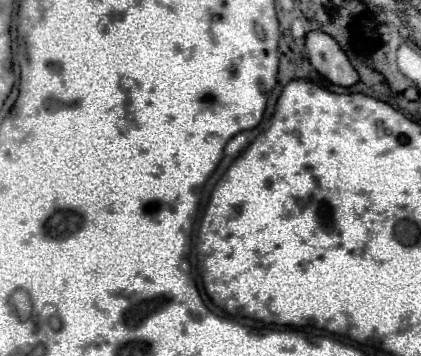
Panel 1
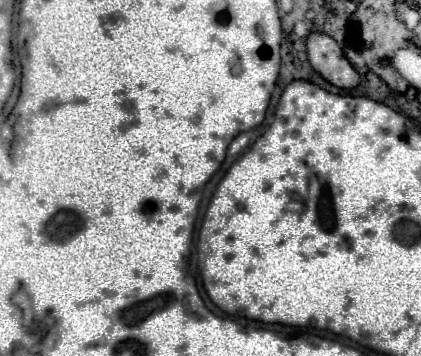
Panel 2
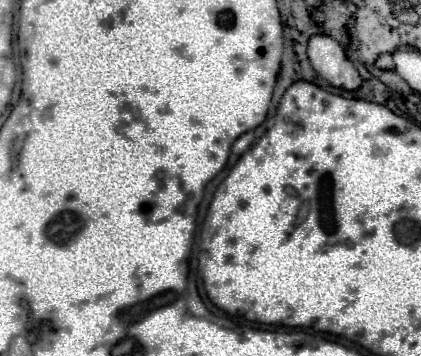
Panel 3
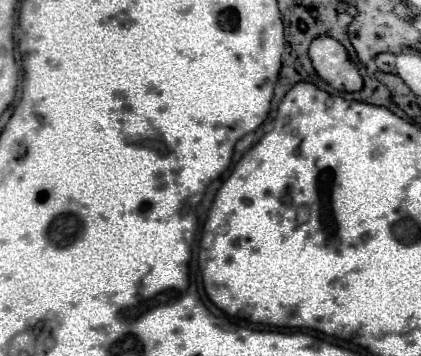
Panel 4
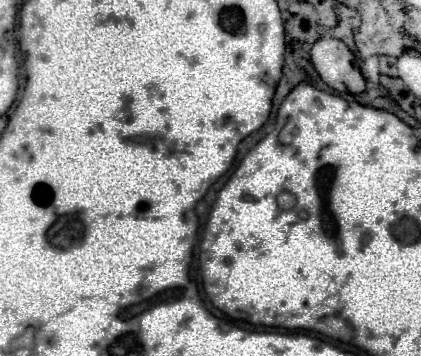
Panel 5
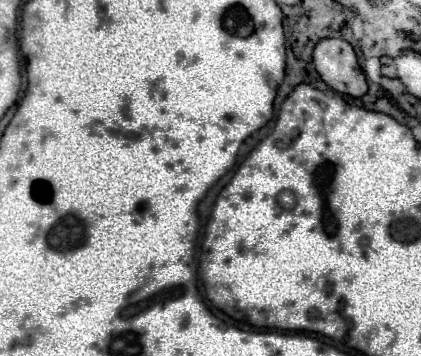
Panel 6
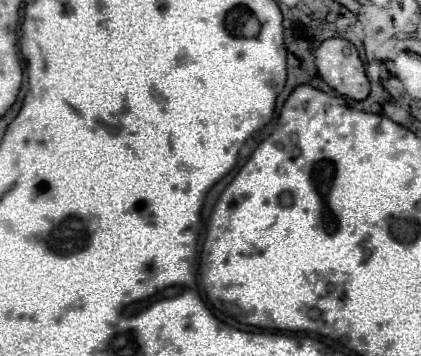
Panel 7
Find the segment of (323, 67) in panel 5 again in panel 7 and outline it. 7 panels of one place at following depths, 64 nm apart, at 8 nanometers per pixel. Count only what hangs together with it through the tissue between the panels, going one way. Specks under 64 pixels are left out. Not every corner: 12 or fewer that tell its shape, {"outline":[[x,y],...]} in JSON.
{"outline":[[330,38],[316,50],[322,80],[352,100],[370,84],[354,44]]}

